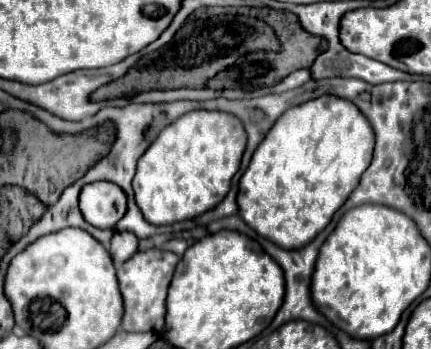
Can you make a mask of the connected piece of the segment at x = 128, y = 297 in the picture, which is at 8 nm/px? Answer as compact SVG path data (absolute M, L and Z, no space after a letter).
M148 249L142 253L136 253L132 259L128 259L124 265L118 267L118 287L124 301L124 317L122 317L122 329L124 331L152 331L158 333L164 325L164 299L166 289L172 279L174 267L178 263L178 255L162 249Z

